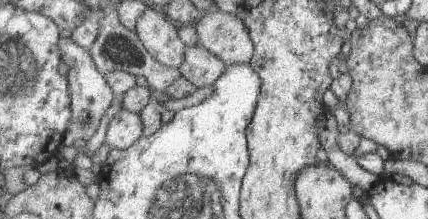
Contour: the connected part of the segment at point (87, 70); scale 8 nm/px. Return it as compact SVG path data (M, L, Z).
M63 34L58 41L60 47L60 53L62 54L63 62L69 67L68 78L70 81L70 90L73 93L73 109L75 112L75 120L79 121L81 125L84 125L86 130L81 133L73 133L69 129L63 145L73 145L75 141L83 139L83 141L89 141L94 133L94 129L101 121L101 117L109 111L109 107L113 105L113 99L116 95L113 95L111 87L107 85L105 76L97 64L94 62L94 57L90 50L82 48L69 34Z

